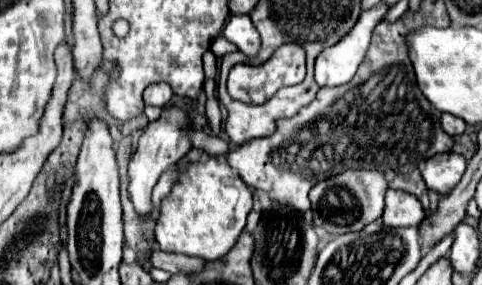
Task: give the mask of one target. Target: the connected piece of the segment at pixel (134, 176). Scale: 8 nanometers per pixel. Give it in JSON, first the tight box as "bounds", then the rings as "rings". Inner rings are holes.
{"bounds":[128,107,192,223],"rings":[[[166,107],[162,111],[160,119],[148,123],[144,133],[140,135],[138,149],[132,155],[130,165],[128,165],[128,179],[130,179],[128,195],[130,195],[130,201],[134,205],[134,211],[136,211],[140,223],[148,223],[148,221],[154,223],[154,217],[152,217],[152,189],[158,183],[160,175],[168,167],[176,165],[192,147],[190,141],[188,141],[188,135],[182,131],[184,127],[188,127],[188,115],[180,109],[176,109],[176,107]]]}

